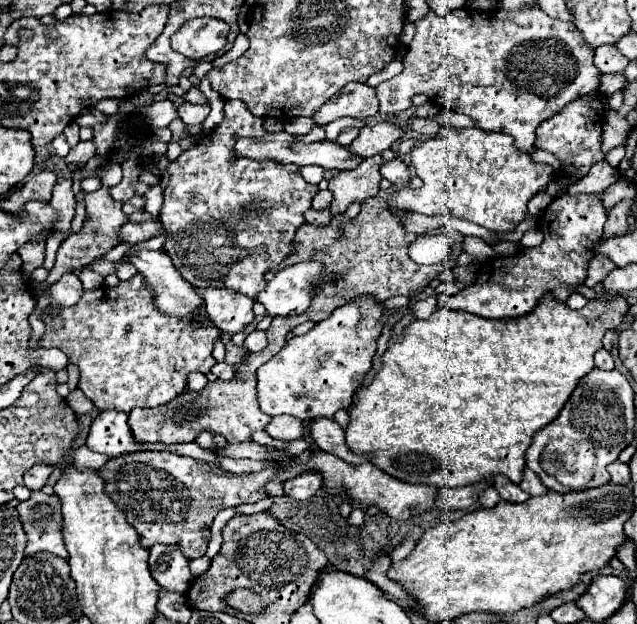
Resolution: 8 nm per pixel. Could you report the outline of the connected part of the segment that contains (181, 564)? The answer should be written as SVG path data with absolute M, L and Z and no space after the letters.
M156 544L150 548L150 574L168 592L184 592L192 580L188 560L176 546L166 544Z

